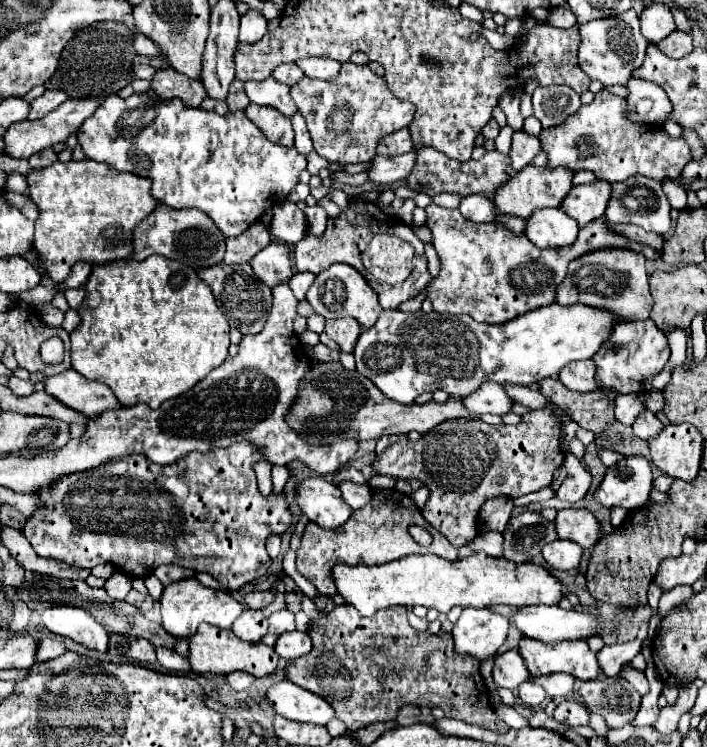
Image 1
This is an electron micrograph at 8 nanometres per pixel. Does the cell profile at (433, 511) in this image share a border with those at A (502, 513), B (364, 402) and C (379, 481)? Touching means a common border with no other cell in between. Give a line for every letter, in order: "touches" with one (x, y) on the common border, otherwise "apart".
A: touches (486, 501)
B: touches (451, 420)
C: touches (387, 475)

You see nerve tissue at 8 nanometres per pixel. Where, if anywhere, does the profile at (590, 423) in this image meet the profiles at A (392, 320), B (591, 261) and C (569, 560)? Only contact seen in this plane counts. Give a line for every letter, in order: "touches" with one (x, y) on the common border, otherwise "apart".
A: touches (545, 378)
B: apart
C: apart

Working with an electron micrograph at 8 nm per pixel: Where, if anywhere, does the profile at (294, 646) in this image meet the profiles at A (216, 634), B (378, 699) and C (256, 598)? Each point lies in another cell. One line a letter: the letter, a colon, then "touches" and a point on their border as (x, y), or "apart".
A: touches (276, 652)
B: touches (304, 654)
C: apart

